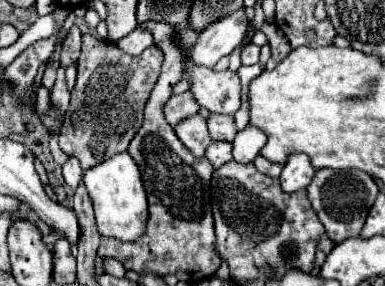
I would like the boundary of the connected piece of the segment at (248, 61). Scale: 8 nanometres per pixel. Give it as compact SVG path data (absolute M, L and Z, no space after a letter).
M247 44L241 52L241 64L251 66L251 64L257 64L257 62L259 62L259 46Z

